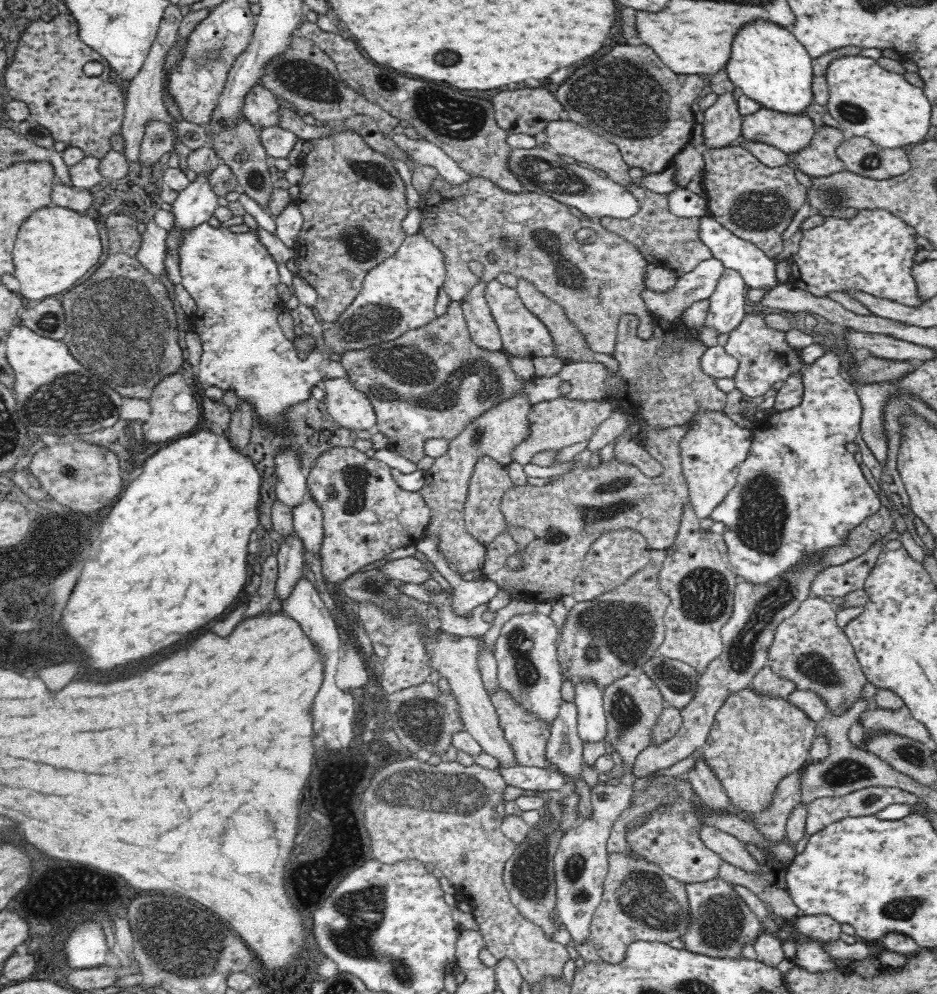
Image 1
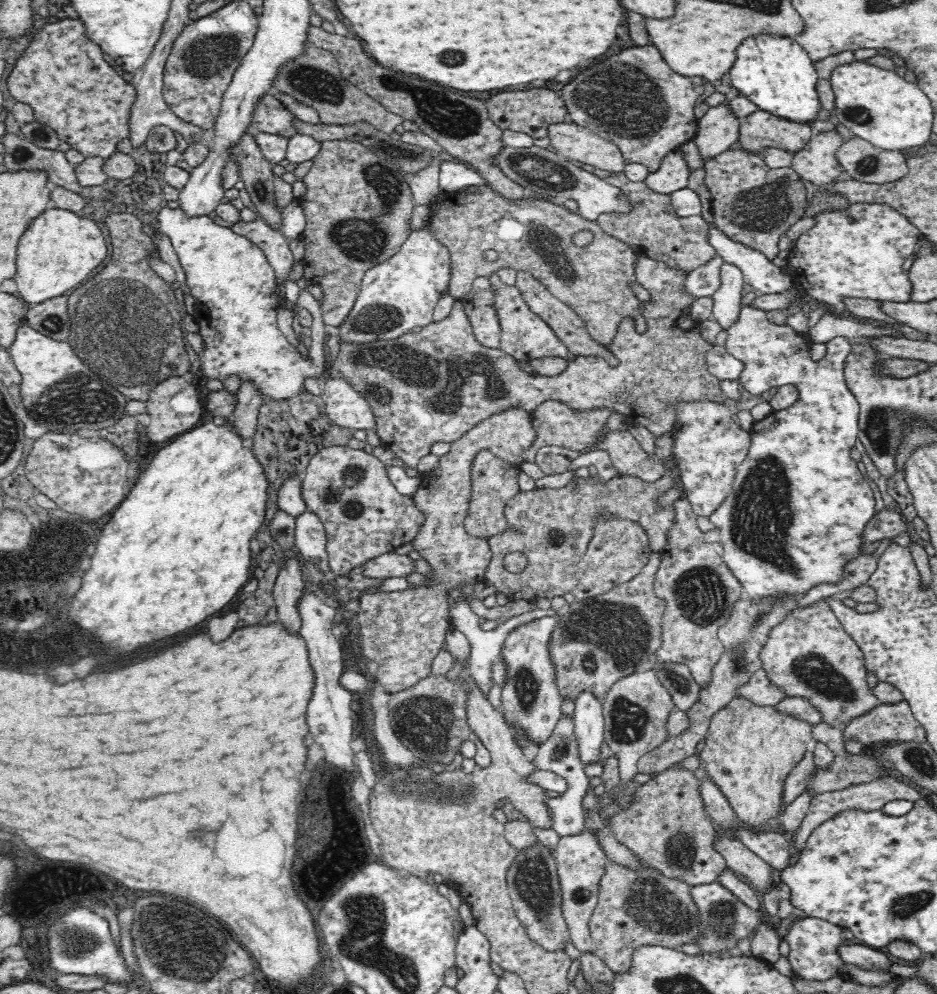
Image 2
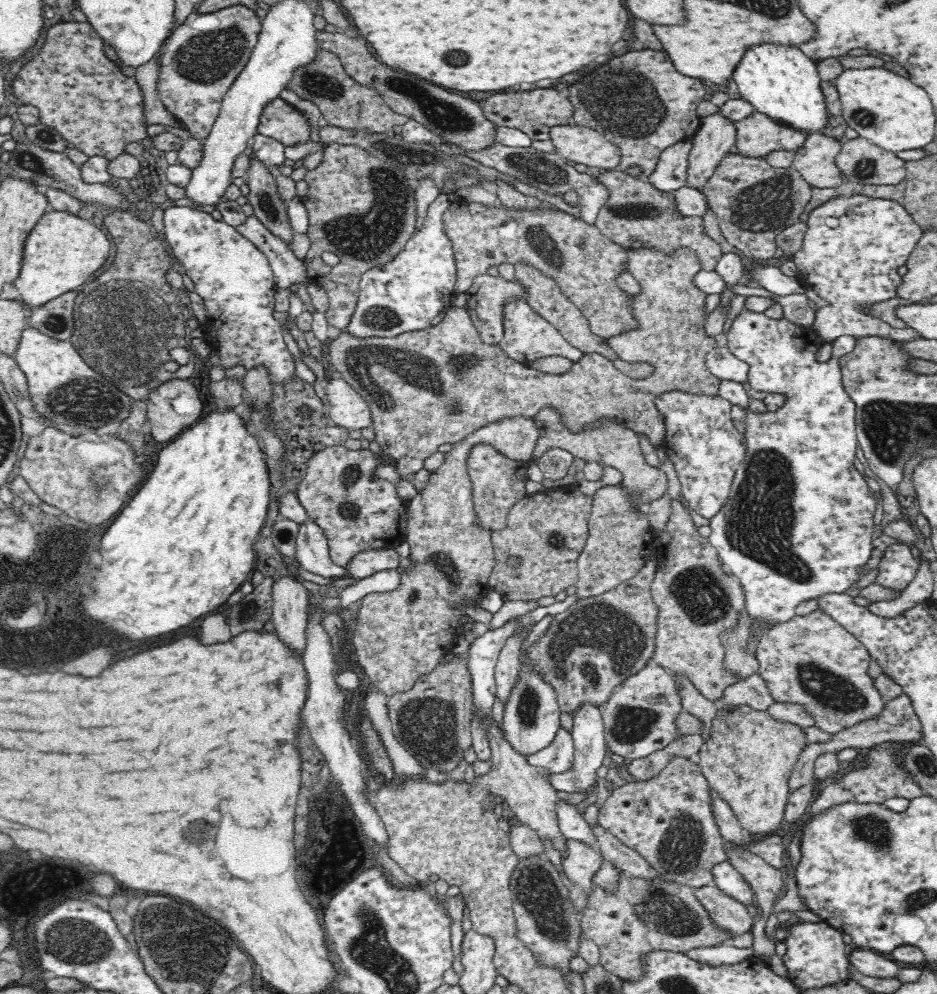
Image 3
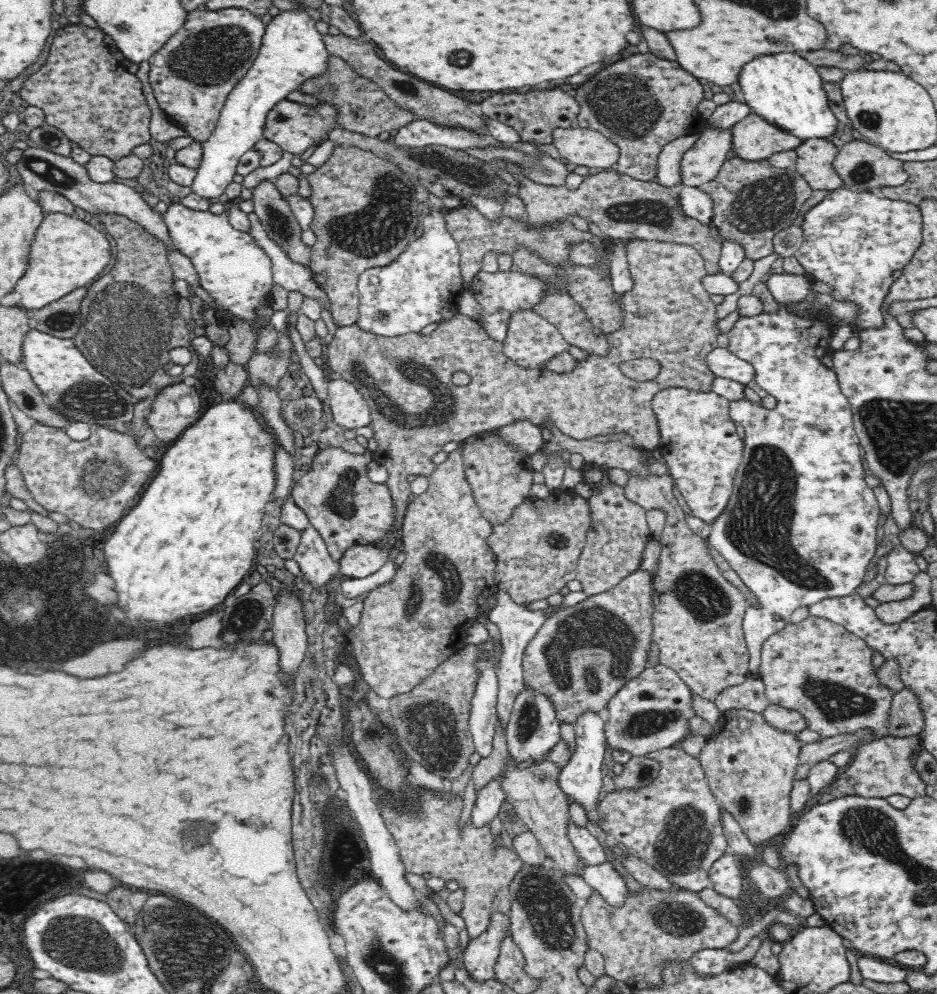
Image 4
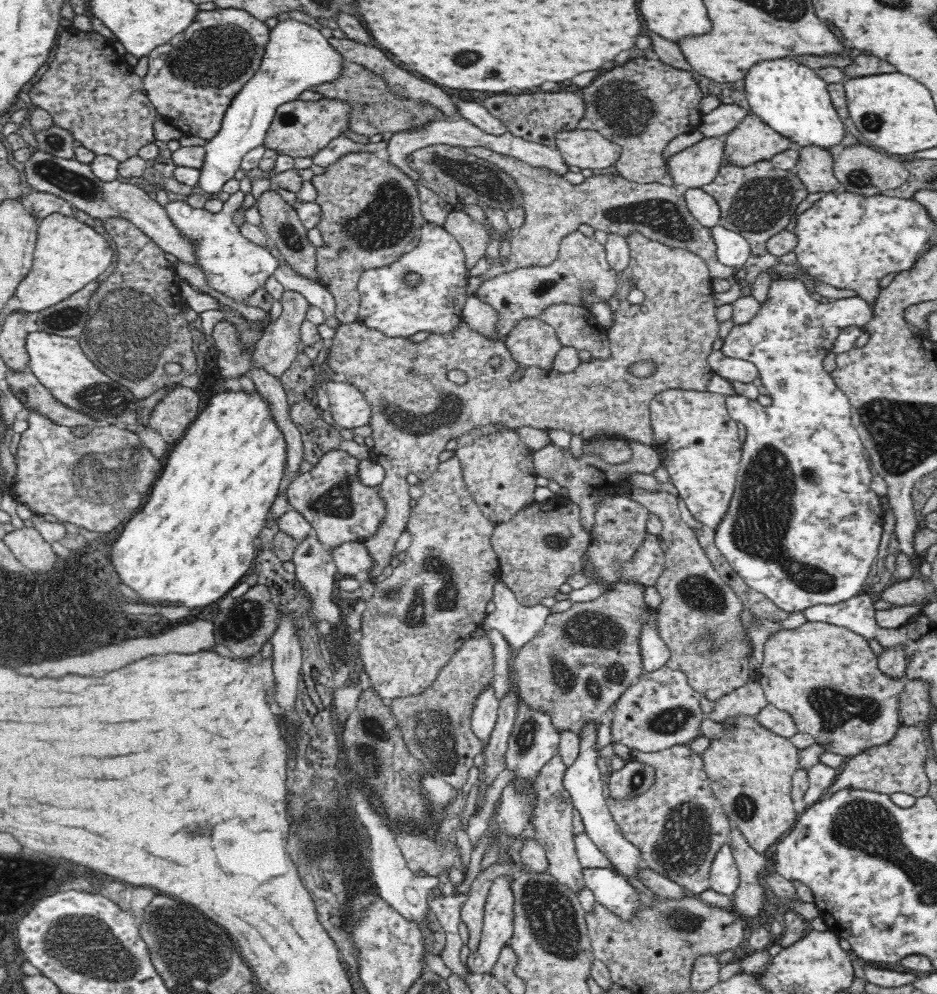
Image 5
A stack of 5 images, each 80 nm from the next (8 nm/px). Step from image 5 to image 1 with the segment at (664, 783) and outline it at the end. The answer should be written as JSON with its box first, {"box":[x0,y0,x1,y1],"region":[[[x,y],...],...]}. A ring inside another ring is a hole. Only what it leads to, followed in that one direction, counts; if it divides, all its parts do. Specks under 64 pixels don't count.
{"box":[627,778,723,885],"region":[[[682,778],[676,782],[678,800],[670,806],[660,806],[643,824],[634,828],[634,832],[630,832],[627,839],[629,851],[656,864],[668,877],[686,885],[718,878],[720,864],[723,864],[721,856],[700,841],[699,829],[702,823],[697,818],[697,813],[701,807],[691,800],[690,786],[691,783],[682,781]]]}

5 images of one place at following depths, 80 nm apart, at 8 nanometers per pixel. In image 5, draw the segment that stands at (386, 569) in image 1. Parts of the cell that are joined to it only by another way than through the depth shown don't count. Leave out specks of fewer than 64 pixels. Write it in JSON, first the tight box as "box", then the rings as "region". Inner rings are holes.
{"box":[331,542,374,577],"region":[[[347,542],[331,550],[339,577],[368,577],[374,566],[371,552],[365,543]]]}

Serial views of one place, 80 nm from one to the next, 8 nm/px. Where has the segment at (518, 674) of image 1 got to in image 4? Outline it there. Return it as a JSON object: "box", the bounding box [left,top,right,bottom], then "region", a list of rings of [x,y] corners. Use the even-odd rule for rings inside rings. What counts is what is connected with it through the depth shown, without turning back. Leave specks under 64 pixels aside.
{"box":[505,684,560,765],"region":[[[525,684],[520,694],[514,698],[510,720],[505,726],[509,756],[520,764],[524,760],[533,760],[536,765],[542,763],[544,754],[550,752],[550,748],[554,748],[560,740],[560,724],[554,703],[548,696],[539,692],[535,686]]]}

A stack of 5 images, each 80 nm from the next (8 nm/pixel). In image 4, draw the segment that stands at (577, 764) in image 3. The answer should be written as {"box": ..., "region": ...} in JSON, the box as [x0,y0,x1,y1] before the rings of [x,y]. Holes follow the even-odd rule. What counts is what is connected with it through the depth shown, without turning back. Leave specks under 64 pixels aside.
{"box":[558,711,607,824],"region":[[[586,711],[582,712],[576,722],[574,722],[575,730],[575,746],[570,762],[561,768],[558,776],[558,786],[566,795],[570,795],[574,800],[581,804],[586,811],[587,816],[592,822],[601,824],[598,812],[598,796],[600,788],[602,788],[602,764],[604,764],[604,752],[606,752],[607,740],[605,737],[605,721],[601,717],[601,712]]]}

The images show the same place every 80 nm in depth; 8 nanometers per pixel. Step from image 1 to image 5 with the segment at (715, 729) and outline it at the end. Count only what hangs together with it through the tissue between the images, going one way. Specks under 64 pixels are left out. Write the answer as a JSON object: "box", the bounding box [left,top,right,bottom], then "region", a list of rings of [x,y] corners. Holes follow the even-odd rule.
{"box":[702,714,799,854],"region":[[[736,714],[726,718],[722,725],[722,734],[710,739],[708,748],[702,752],[704,770],[710,779],[713,796],[721,802],[724,813],[730,819],[730,825],[740,830],[744,839],[756,852],[763,854],[776,840],[782,838],[788,830],[796,825],[796,812],[791,798],[792,779],[799,769],[799,748],[785,736],[778,736],[775,732],[764,728],[755,716]]]}

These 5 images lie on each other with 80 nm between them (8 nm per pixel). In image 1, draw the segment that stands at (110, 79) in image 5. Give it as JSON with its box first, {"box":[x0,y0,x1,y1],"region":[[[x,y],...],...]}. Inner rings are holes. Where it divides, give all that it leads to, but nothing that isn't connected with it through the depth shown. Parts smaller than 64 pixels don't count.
{"box":[3,13,125,158],"region":[[[58,13],[52,18],[41,17],[28,22],[20,32],[20,40],[14,50],[14,57],[3,74],[4,86],[8,94],[28,105],[30,119],[48,129],[48,133],[58,142],[76,146],[84,151],[86,157],[102,158],[110,150],[110,140],[114,132],[120,133],[124,119],[125,95],[120,94],[117,83],[110,82],[112,74],[108,61],[79,39],[76,19],[68,13]],[[86,62],[100,62],[103,71],[99,76],[90,77],[82,71]]]}

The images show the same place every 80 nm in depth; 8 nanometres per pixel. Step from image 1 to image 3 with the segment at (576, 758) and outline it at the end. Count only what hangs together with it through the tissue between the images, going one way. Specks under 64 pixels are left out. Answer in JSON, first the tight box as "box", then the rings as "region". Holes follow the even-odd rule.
{"box":[528,725,598,848],"region":[[[560,725],[554,740],[546,748],[528,755],[528,764],[542,767],[553,774],[568,772],[573,767],[575,746],[568,729]],[[558,800],[556,804],[558,827],[566,839],[580,841],[586,845],[598,848],[597,840],[592,834],[591,826],[586,822],[584,814],[579,812],[576,805]]]}

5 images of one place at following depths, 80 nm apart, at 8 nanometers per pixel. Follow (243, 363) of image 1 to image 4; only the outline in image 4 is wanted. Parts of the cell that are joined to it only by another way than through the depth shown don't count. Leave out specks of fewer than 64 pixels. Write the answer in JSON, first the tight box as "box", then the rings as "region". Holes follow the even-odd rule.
{"box":[163,203,280,358],"region":[[[175,203],[167,208],[163,215],[164,223],[170,235],[170,241],[180,254],[187,256],[198,274],[198,284],[212,298],[210,307],[218,313],[221,325],[228,324],[236,317],[252,326],[257,334],[256,354],[267,354],[280,358],[278,342],[280,334],[268,319],[266,326],[257,321],[258,308],[271,306],[270,296],[273,282],[272,261],[264,249],[248,233],[234,228],[228,223],[226,214],[216,215],[211,211],[198,211]]]}

